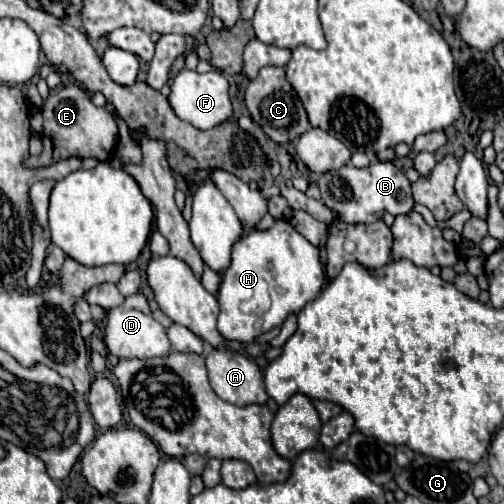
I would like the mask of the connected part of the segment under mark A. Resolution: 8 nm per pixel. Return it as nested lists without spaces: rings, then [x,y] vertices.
[[[216,348],[206,358],[208,378],[214,392],[232,404],[266,404],[268,394],[260,368],[246,356]]]

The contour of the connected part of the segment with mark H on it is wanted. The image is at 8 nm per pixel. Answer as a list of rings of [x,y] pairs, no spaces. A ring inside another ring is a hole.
[[[286,218],[274,220],[274,226],[268,230],[250,230],[240,236],[240,240],[232,248],[232,264],[226,268],[222,276],[222,284],[218,290],[220,302],[220,316],[218,316],[218,330],[226,340],[238,340],[250,344],[256,336],[282,326],[290,314],[298,314],[308,302],[316,300],[322,284],[324,284],[324,266],[320,262],[320,250],[310,244]],[[242,304],[270,304],[268,310],[242,310]]]

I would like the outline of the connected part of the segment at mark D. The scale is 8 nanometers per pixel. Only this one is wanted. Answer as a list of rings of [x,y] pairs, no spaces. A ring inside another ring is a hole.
[[[134,296],[134,304],[130,304],[132,298],[126,298],[126,304],[120,304],[112,310],[108,310],[108,322],[104,332],[104,344],[108,346],[110,354],[116,358],[156,358],[166,356],[170,352],[170,340],[166,336],[166,328],[156,322],[148,310],[148,302],[144,296]]]

